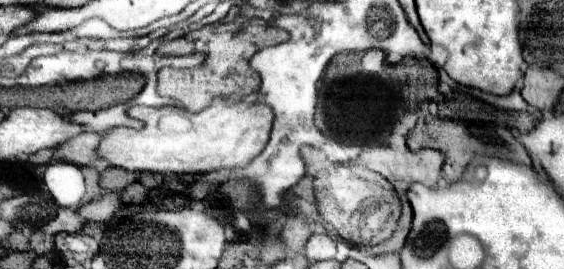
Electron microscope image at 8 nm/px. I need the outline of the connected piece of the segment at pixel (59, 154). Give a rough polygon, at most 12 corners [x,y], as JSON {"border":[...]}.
{"border":[[80,133],[58,145],[52,161],[84,167],[98,159],[100,133]]}

